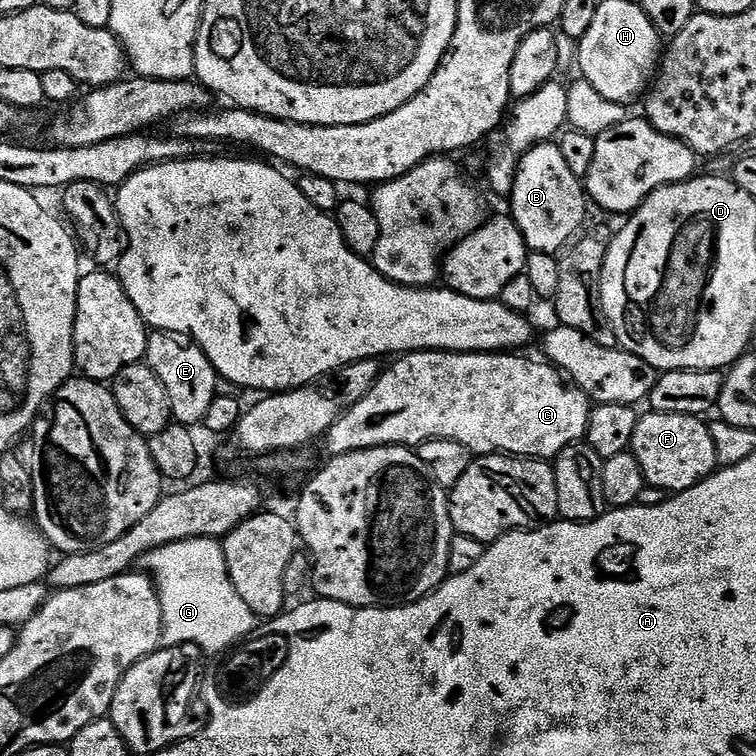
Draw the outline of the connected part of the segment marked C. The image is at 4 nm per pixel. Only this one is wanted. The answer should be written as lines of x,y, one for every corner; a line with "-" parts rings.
410,352
393,359
392,365
381,371
376,384
346,415
338,418
334,426
330,426
326,433
329,453
341,456
347,452
356,452
360,448
387,448
389,446
419,446
427,440
453,440
466,446
469,452
476,456
491,456
493,454
507,454
517,458
554,458
567,444
581,443
588,435
588,423
592,417
593,401
582,389
569,386
566,377
559,368
551,363
539,364
536,360
527,360
524,354
493,354
491,352

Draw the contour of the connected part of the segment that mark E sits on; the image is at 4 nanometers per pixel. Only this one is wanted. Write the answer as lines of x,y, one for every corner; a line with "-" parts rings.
152,330
148,334
144,360
149,370
158,378
158,382
162,382
170,398
173,421
185,426
203,425
206,410
218,394
216,367
210,362
210,358
206,358
203,350
189,336

